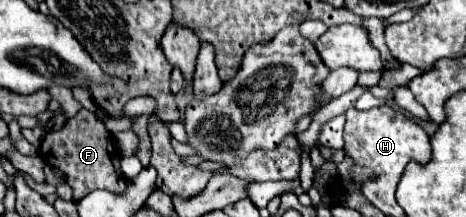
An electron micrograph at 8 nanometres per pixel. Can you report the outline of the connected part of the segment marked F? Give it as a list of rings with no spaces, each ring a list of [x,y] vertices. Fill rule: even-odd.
[[[81,109],[75,117],[71,117],[65,129],[47,131],[41,141],[41,157],[51,167],[57,167],[65,173],[65,181],[73,189],[73,201],[83,199],[93,189],[107,189],[113,193],[121,193],[127,187],[127,179],[119,167],[119,151],[113,143],[111,133],[105,125],[95,117],[95,113]]]

